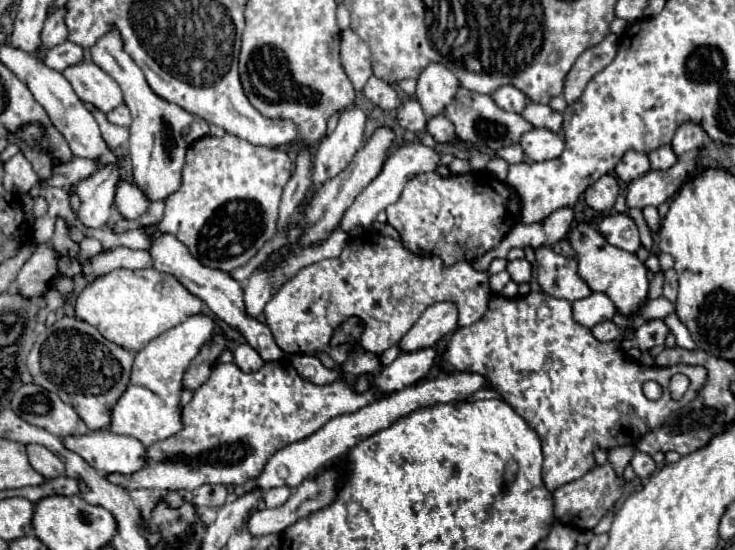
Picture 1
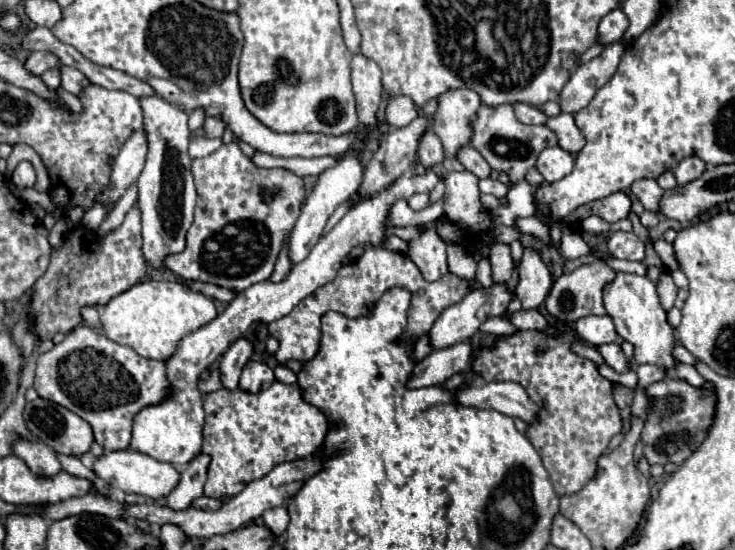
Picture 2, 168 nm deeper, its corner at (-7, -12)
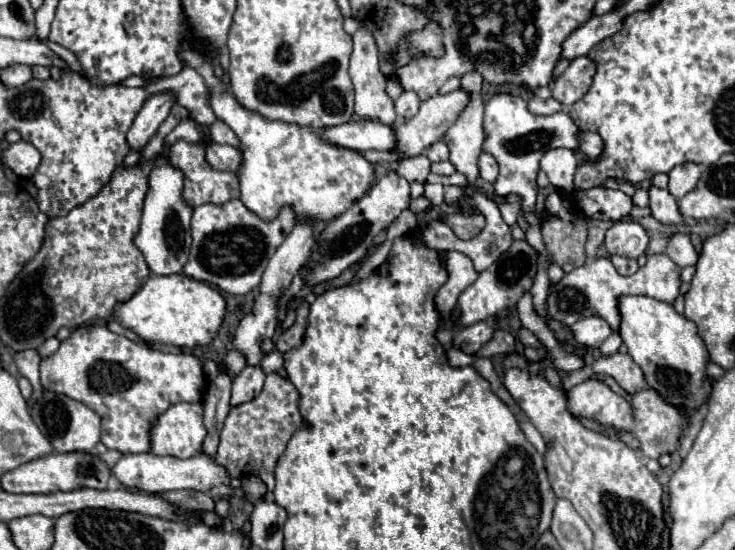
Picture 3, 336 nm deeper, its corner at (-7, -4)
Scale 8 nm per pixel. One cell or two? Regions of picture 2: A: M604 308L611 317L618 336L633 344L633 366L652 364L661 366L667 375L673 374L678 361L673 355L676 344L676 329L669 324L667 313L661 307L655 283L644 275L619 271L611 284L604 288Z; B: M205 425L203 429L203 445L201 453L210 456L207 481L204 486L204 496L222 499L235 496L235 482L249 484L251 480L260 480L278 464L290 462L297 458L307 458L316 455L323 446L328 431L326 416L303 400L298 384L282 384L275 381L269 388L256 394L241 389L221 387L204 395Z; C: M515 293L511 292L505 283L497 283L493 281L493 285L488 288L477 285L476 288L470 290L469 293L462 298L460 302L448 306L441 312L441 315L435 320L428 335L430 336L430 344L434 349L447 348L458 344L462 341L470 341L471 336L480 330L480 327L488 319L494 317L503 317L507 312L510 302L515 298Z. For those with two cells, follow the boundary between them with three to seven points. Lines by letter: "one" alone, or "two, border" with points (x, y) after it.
A: one
B: one
C: one

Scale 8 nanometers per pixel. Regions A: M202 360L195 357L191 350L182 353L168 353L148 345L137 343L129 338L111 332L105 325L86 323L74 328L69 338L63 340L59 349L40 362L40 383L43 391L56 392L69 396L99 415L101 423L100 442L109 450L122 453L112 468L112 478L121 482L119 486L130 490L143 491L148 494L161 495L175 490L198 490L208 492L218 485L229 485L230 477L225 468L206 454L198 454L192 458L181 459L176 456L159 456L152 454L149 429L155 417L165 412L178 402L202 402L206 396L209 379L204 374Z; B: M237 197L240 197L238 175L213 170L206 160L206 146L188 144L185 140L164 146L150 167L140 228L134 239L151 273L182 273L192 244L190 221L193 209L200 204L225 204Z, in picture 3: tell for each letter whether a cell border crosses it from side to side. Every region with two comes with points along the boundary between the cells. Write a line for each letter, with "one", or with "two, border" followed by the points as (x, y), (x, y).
A: two, border (149, 451), (135, 453), (122, 454)
B: two, border (170, 147), (167, 150), (168, 158), (184, 174), (183, 196), (193, 208)

